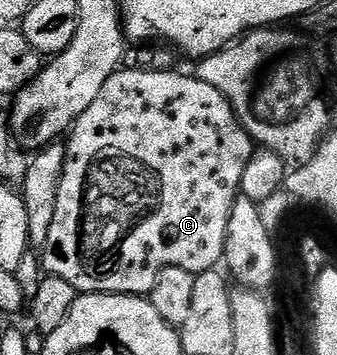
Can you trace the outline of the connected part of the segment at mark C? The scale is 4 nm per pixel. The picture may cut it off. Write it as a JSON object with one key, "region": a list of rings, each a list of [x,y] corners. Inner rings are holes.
{"region":[[[121,68],[114,75],[110,75],[110,79],[106,79],[106,83],[102,87],[102,91],[98,91],[98,99],[94,99],[94,103],[90,103],[90,107],[86,107],[86,111],[72,126],[66,137],[65,151],[65,169],[62,171],[61,187],[58,191],[57,207],[54,212],[54,221],[50,226],[49,238],[42,248],[42,269],[45,274],[57,277],[58,279],[66,279],[66,283],[70,283],[80,293],[131,293],[133,295],[151,294],[154,283],[158,279],[158,275],[166,267],[182,267],[182,271],[190,271],[191,273],[204,273],[207,269],[216,269],[221,262],[224,261],[224,248],[226,247],[226,231],[230,223],[230,211],[236,198],[241,196],[240,184],[242,183],[242,174],[246,172],[246,163],[250,163],[254,152],[254,142],[252,137],[242,127],[242,123],[238,119],[238,115],[234,111],[234,107],[226,99],[226,95],[222,95],[222,91],[218,91],[218,87],[210,87],[210,83],[200,80],[199,76],[192,75],[187,77],[184,73],[155,73],[152,69],[127,69]]]}

